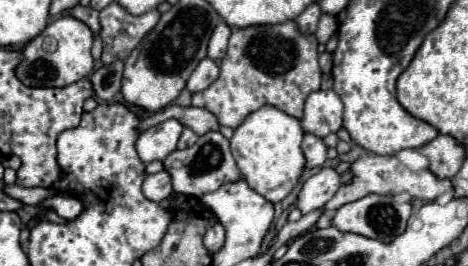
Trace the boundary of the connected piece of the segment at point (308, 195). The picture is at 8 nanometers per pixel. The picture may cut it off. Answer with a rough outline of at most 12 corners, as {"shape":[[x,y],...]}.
{"shape":[[321,168],[301,188],[297,208],[323,208],[341,186],[335,168]]}

